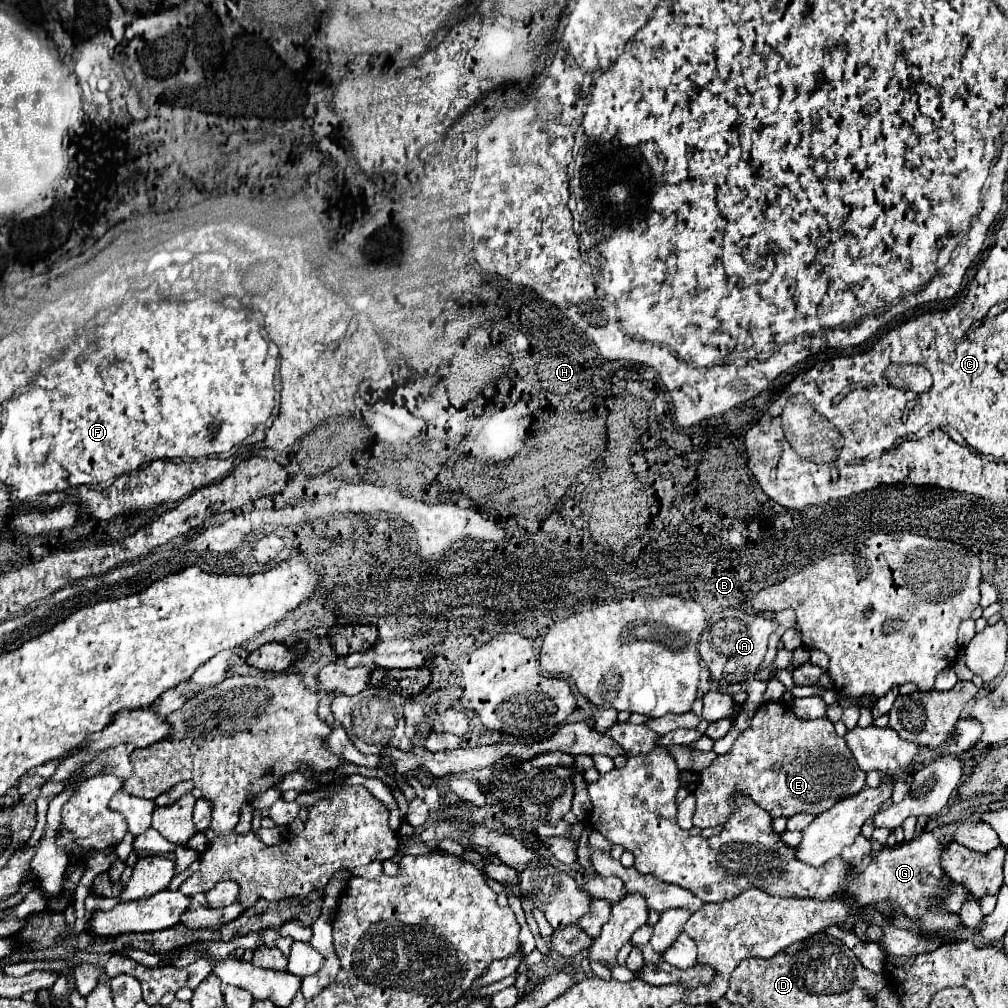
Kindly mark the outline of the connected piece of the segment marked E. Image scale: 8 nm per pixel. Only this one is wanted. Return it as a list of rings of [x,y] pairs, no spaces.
[[[765,703],[755,713],[751,725],[739,735],[733,749],[725,755],[719,755],[709,767],[701,771],[701,783],[695,791],[697,809],[693,815],[695,827],[713,827],[727,823],[727,815],[731,815],[735,789],[753,799],[759,807],[763,807],[773,819],[791,817],[795,813],[811,813],[819,815],[825,809],[833,807],[837,801],[855,795],[865,787],[865,773],[855,763],[847,743],[835,733],[833,723],[825,717],[819,719],[799,719],[793,709],[785,703]]]

